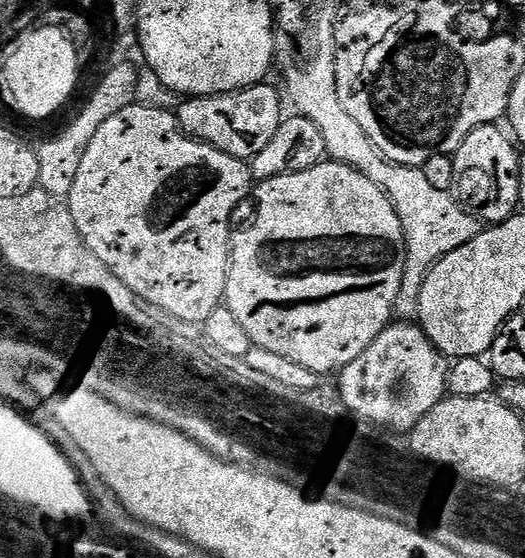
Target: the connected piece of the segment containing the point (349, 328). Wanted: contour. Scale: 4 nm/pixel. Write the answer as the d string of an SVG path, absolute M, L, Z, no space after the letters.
M326 162L311 166L311 170L262 180L256 185L255 200L256 196L257 213L253 216L253 225L242 232L234 231L231 236L224 307L229 308L235 318L239 318L239 323L243 325L243 330L247 330L254 346L272 350L283 358L291 358L291 362L299 362L299 366L318 374L340 373L342 368L355 362L355 358L359 358L359 354L363 354L363 350L367 350L367 346L371 346L371 342L375 342L379 333L394 319L397 295L405 273L405 235L399 214L389 200L389 195L375 182L371 182L371 178L367 178L362 172L356 172L351 166L336 162Z

